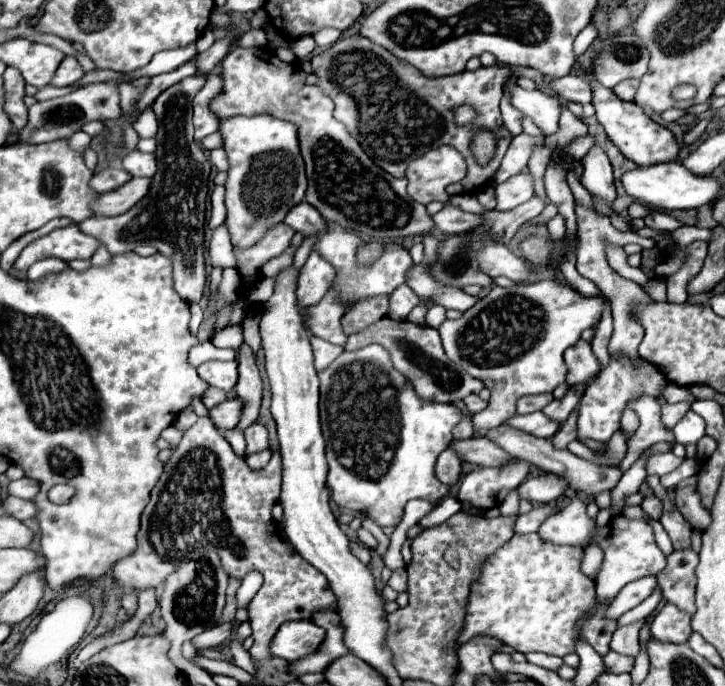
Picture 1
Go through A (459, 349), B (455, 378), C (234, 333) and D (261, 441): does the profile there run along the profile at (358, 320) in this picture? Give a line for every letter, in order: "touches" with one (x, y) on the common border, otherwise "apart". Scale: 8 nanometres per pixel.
A: apart
B: touches (367, 326)
C: apart
D: apart

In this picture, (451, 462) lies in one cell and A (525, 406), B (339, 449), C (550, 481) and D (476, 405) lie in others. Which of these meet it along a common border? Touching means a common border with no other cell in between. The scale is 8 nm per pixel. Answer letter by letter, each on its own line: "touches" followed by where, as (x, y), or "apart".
A: apart
B: touches (434, 471)
C: apart
D: apart

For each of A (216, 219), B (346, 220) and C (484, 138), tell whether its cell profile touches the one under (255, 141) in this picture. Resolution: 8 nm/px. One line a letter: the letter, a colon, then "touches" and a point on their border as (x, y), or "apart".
A: touches (224, 204)
B: touches (296, 138)
C: apart

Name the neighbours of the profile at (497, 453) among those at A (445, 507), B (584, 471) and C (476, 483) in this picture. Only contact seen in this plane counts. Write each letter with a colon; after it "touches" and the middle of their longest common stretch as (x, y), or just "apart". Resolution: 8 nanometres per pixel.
A: apart
B: touches (501, 447)
C: touches (496, 466)

